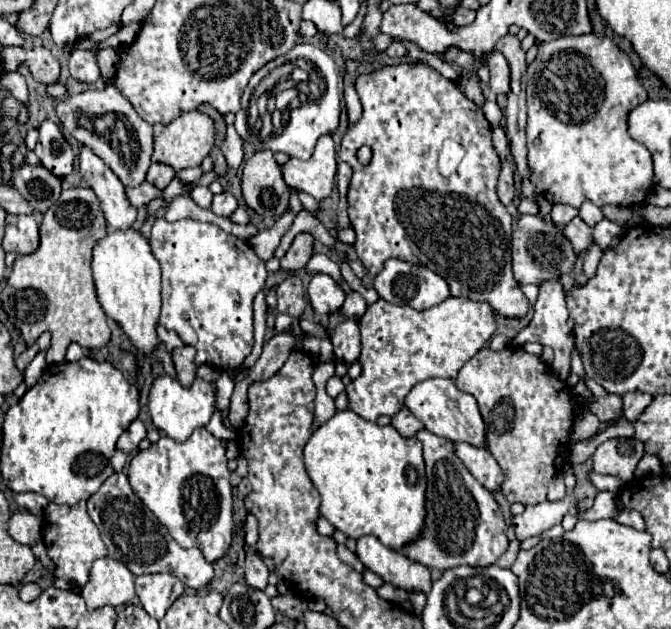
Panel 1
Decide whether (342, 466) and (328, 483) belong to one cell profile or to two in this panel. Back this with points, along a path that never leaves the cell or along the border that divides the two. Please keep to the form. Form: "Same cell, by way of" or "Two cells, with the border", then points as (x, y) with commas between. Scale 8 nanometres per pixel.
Same cell, by way of (332, 474)

